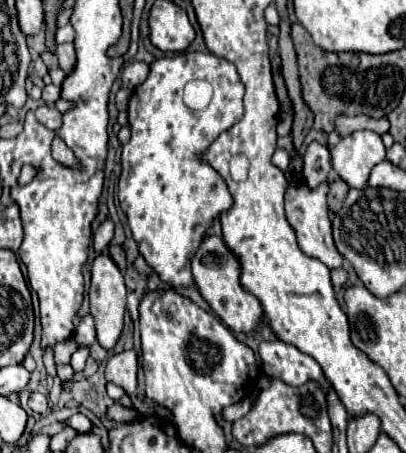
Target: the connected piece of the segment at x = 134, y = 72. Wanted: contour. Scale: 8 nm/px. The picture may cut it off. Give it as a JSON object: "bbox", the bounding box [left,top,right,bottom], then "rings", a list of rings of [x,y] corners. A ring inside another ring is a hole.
{"bbox":[121,62,149,90],"rings":[[[131,62],[131,64],[127,64],[123,68],[123,74],[121,74],[123,86],[133,90],[137,84],[141,84],[147,78],[147,72],[149,72],[149,66],[145,62]]]}

